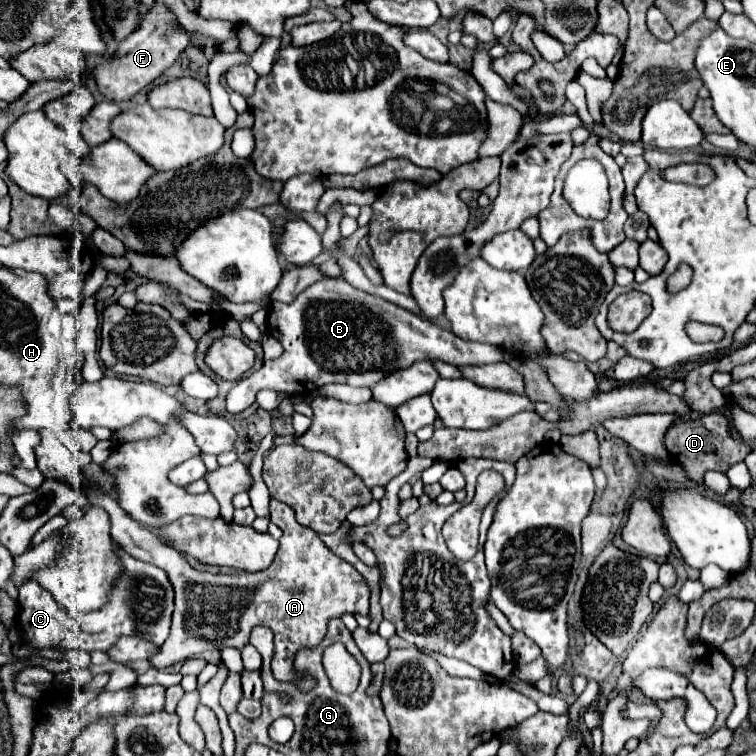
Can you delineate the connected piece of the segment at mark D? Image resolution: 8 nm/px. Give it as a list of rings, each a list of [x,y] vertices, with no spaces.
[[[710,413],[700,419],[684,419],[682,423],[672,425],[666,431],[664,447],[672,455],[672,459],[686,471],[686,477],[696,485],[704,481],[706,471],[728,471],[734,463],[744,461],[744,457],[752,451],[748,443],[732,437],[730,423],[720,413]]]

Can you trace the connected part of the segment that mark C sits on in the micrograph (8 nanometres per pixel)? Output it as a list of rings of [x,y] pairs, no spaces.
[[[124,549],[116,551],[122,563],[122,571],[116,575],[108,593],[106,605],[90,611],[78,619],[70,617],[52,595],[36,581],[28,581],[18,587],[18,615],[16,627],[22,641],[34,649],[80,649],[80,651],[108,651],[122,635],[144,635],[156,647],[160,647],[170,631],[170,619],[174,611],[174,591],[168,577],[158,567],[138,561]]]

